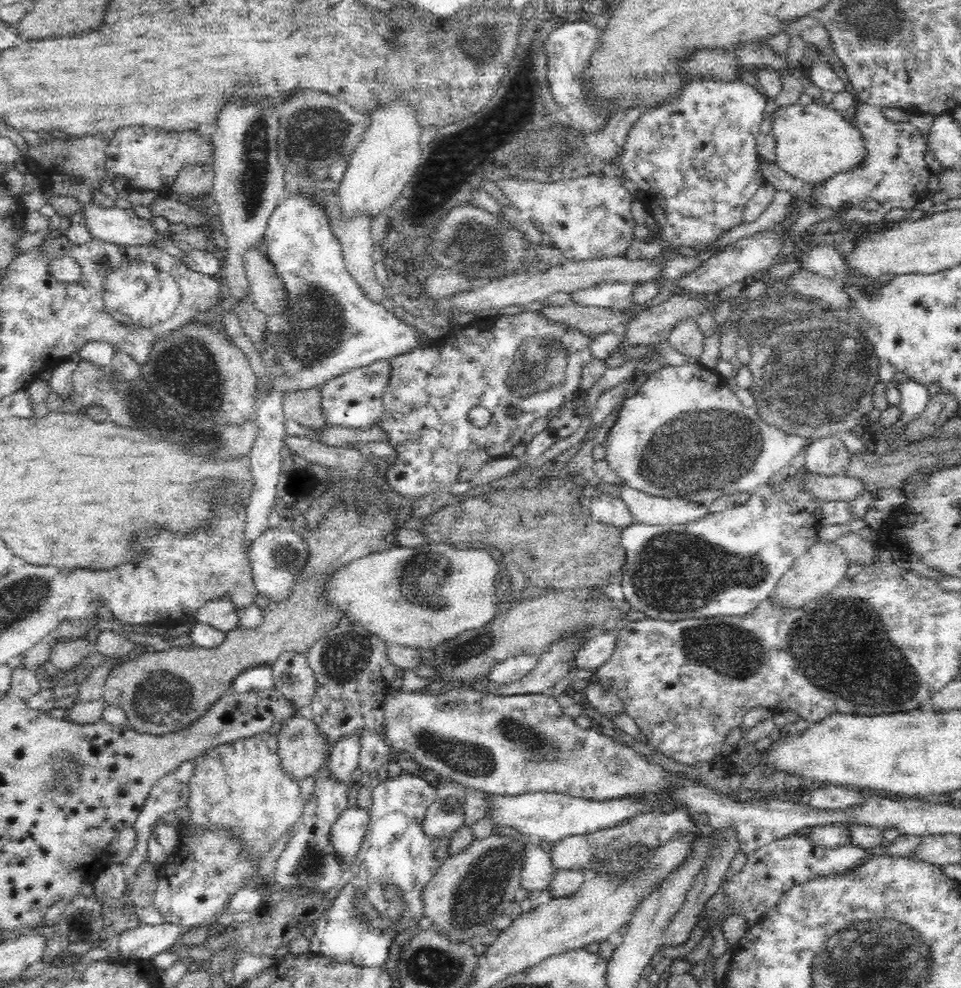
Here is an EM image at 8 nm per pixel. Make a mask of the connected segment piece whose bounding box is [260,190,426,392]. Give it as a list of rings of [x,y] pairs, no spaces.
[[[290,191],[286,198],[276,206],[265,230],[267,256],[274,263],[276,271],[288,291],[290,291],[290,313],[282,316],[268,316],[266,345],[268,350],[261,352],[266,359],[274,385],[280,392],[290,389],[305,389],[322,386],[336,375],[351,368],[358,368],[408,354],[424,346],[424,333],[404,320],[390,313],[380,304],[374,304],[360,290],[358,283],[347,271],[339,238],[332,231],[328,211],[316,194]]]

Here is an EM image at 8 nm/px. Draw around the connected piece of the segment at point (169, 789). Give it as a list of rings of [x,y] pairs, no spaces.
[[[193,759],[186,760],[180,764],[174,771],[164,775],[152,788],[151,793],[145,800],[144,806],[137,816],[133,827],[137,830],[136,846],[132,852],[130,858],[124,860],[124,872],[127,877],[134,876],[137,868],[147,859],[148,856],[148,839],[151,836],[151,829],[154,822],[157,822],[161,816],[164,816],[170,810],[176,810],[176,808],[182,808],[187,805],[189,801],[189,782],[193,770]]]

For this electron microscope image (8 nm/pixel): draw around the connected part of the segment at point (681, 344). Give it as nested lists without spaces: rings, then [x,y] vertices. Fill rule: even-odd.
[[[684,320],[676,324],[668,342],[690,362],[699,364],[704,354],[705,331],[697,327],[695,320]]]

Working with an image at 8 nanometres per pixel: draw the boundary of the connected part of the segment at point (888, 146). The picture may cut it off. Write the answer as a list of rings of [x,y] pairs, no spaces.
[[[857,101],[855,104],[856,114],[853,122],[859,126],[860,131],[864,133],[868,143],[868,158],[864,160],[864,164],[856,170],[848,170],[842,174],[836,174],[826,182],[816,184],[819,189],[820,197],[816,199],[814,208],[828,207],[836,212],[835,218],[843,225],[851,225],[853,222],[857,224],[869,225],[882,221],[892,209],[900,208],[905,211],[913,209],[921,200],[930,197],[932,191],[929,189],[929,180],[932,171],[926,168],[918,168],[918,128],[909,122],[892,122],[882,113],[882,109]]]

